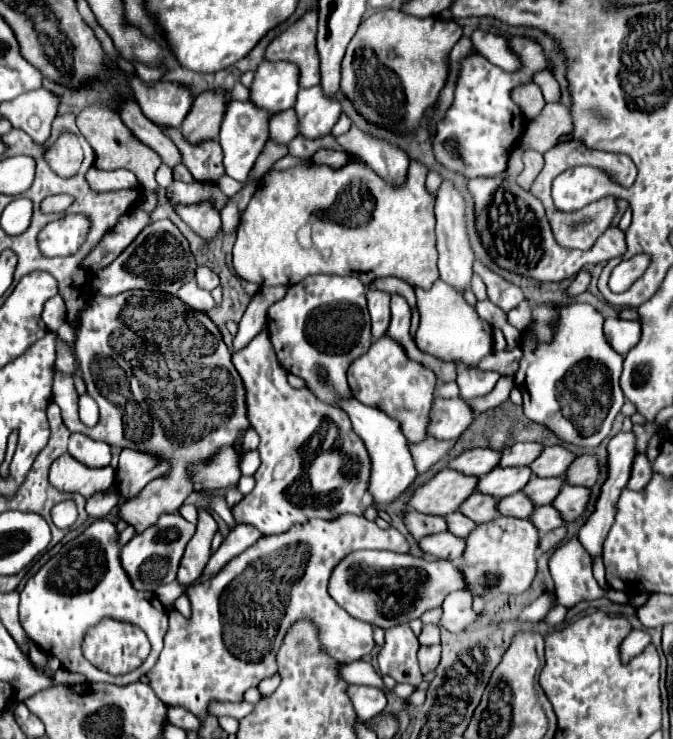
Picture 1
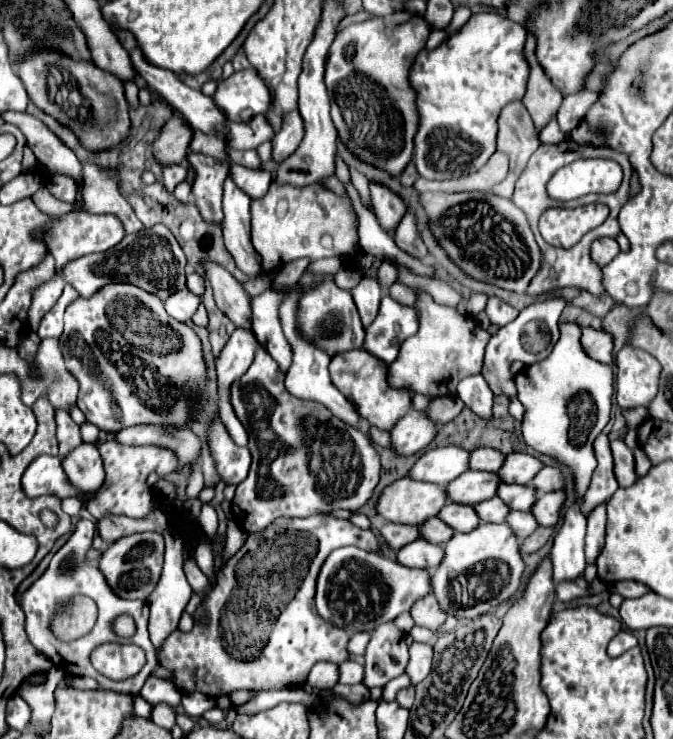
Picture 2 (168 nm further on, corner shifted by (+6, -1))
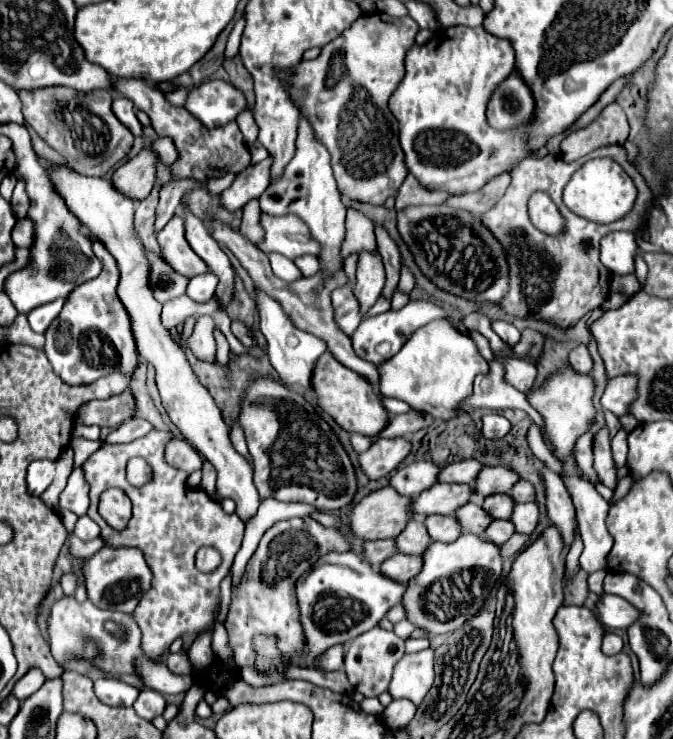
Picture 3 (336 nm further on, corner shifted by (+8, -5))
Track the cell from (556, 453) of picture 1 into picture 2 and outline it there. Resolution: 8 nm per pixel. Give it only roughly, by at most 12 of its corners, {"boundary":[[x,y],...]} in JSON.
{"boundary":[[510,453],[498,471],[504,483],[530,483],[544,463]]}

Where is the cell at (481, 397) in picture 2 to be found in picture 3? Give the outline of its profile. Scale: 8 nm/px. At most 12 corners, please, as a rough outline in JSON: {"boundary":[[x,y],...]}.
{"boundary":[[498,413],[484,415],[482,435],[502,439],[512,425]]}

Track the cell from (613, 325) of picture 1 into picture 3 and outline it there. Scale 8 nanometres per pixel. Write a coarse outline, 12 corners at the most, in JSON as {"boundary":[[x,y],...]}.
{"boundary":[[584,345],[570,351],[570,367],[576,373],[592,369],[592,357]]}

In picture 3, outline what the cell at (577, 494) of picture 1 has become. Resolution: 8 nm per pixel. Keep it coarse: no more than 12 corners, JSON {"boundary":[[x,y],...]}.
{"boundary":[[536,503],[516,505],[510,523],[530,535],[538,523]]}

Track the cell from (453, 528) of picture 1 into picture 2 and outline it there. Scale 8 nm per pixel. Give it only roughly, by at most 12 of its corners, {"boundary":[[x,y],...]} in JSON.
{"boundary":[[442,519],[422,523],[422,537],[444,545],[454,531]]}

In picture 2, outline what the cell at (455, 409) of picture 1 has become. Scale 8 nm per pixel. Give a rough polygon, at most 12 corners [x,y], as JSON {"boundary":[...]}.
{"boundary":[[410,409],[390,431],[396,453],[422,451],[438,435],[426,411]]}

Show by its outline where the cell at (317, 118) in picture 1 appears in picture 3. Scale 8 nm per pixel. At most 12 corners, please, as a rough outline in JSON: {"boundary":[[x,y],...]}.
{"boundary":[[272,159],[248,165],[220,193],[234,213],[268,187]]}

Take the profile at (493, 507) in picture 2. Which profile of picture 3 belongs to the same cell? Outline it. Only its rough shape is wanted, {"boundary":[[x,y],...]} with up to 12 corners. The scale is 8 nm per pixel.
{"boundary":[[476,501],[454,513],[462,533],[482,535],[492,523]]}

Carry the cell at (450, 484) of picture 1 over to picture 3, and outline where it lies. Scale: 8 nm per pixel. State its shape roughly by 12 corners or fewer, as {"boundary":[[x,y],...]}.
{"boundary":[[382,487],[350,511],[362,541],[394,539],[412,519],[412,497]]}

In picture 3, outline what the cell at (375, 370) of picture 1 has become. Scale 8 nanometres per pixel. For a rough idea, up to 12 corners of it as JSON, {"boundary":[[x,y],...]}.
{"boundary":[[328,351],[312,369],[320,409],[344,431],[388,423],[372,385]]}

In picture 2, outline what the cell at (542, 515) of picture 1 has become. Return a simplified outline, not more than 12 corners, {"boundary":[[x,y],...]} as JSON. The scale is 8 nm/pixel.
{"boundary":[[510,511],[506,521],[518,541],[538,529],[530,511]]}

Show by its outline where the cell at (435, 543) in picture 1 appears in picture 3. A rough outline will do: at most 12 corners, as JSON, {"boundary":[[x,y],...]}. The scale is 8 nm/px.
{"boundary":[[396,553],[380,573],[408,583],[420,571],[422,557]]}

